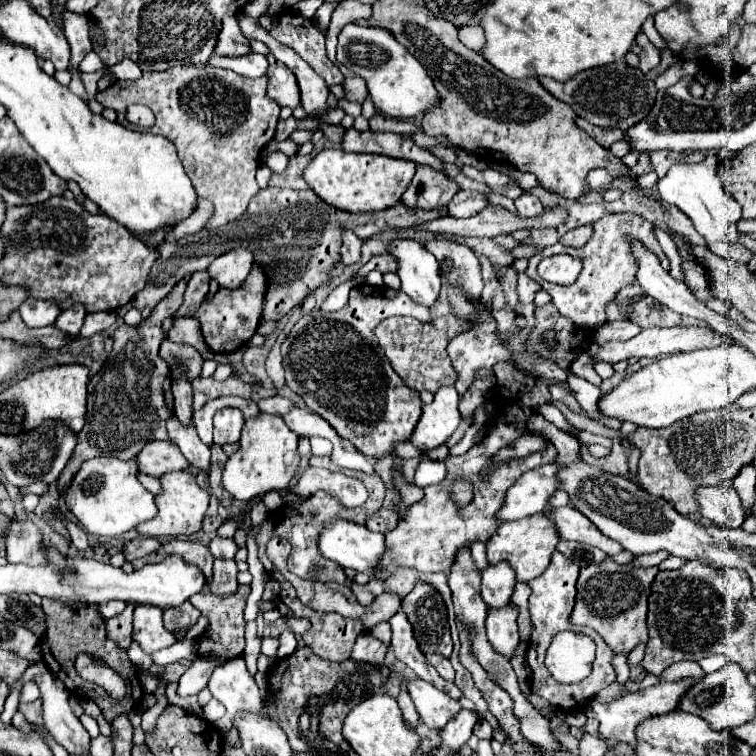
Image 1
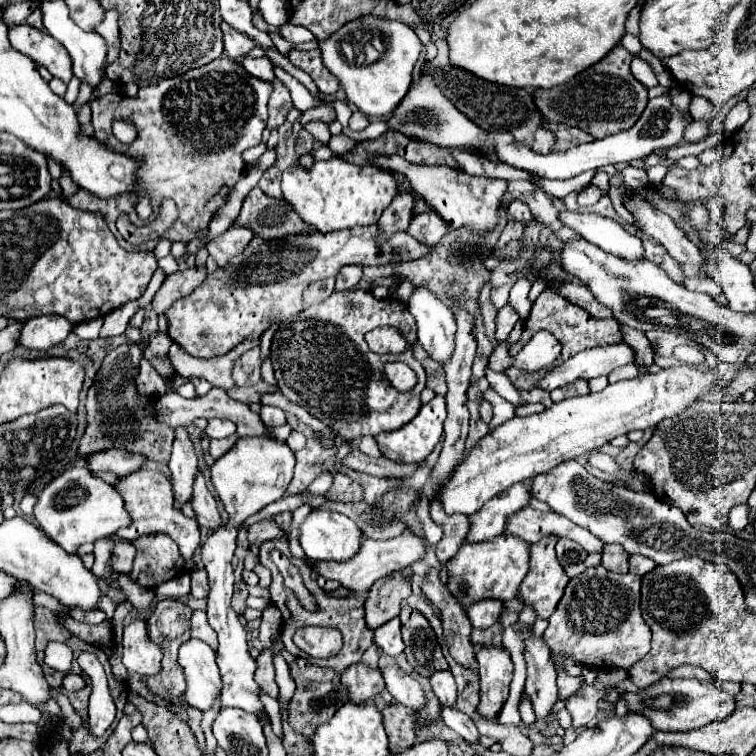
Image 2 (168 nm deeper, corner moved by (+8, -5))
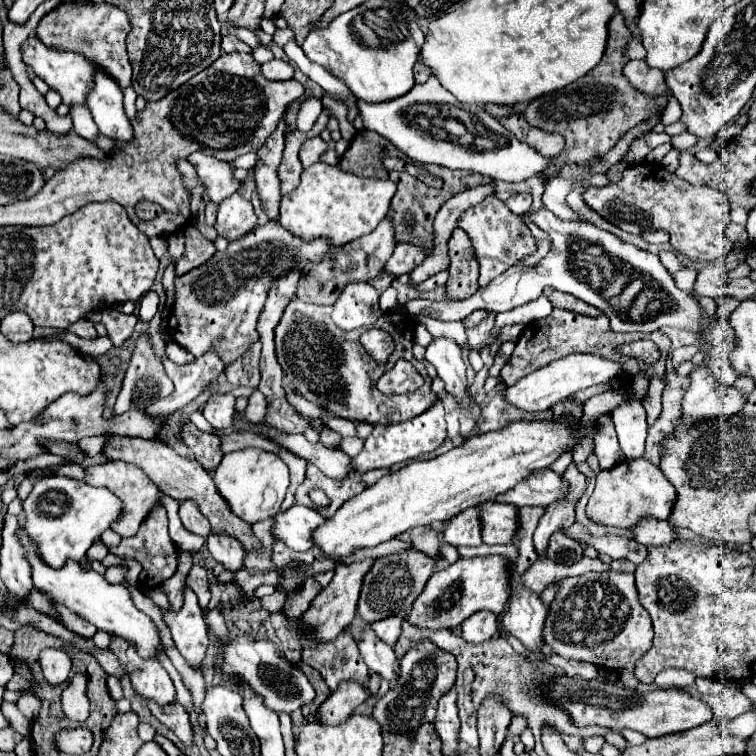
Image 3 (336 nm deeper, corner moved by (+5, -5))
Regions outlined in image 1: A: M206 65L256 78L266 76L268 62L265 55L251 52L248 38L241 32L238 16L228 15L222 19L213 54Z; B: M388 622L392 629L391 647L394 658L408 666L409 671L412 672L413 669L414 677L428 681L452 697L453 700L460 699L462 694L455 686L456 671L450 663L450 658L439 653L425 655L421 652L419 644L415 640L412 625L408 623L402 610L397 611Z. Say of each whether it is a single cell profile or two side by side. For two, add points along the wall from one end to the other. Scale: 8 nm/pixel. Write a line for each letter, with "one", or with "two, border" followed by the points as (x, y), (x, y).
A: two, border (250, 52), (237, 57), (213, 55)
B: two, border (426, 655), (425, 659), (434, 669), (443, 678), (453, 682)

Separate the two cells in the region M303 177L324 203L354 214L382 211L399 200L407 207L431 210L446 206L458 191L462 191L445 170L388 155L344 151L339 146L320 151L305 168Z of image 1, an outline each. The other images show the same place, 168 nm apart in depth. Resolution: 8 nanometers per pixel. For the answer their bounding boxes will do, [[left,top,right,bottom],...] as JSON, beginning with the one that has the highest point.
[[303,146,416,214],[400,164,462,208]]

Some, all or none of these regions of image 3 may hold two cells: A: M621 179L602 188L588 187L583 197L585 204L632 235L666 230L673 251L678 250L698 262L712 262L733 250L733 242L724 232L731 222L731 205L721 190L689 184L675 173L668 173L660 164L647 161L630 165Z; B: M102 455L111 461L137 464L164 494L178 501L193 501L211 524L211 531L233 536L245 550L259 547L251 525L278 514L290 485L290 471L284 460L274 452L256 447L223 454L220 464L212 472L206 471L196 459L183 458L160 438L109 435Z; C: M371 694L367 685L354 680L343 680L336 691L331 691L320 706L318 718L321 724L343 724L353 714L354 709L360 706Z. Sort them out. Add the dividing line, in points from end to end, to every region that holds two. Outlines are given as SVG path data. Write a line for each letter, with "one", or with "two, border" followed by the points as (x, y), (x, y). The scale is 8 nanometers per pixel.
A: one
B: two, border (211, 472), (213, 484), (227, 502), (228, 507), (250, 525)
C: one

